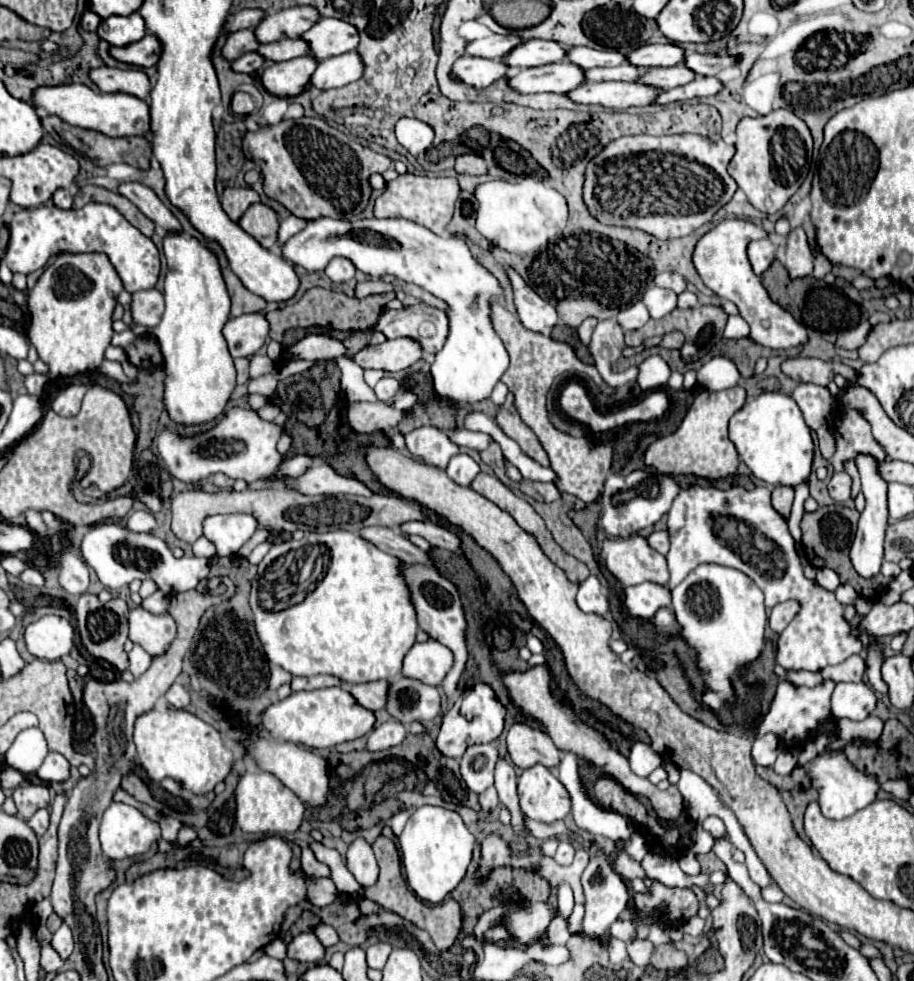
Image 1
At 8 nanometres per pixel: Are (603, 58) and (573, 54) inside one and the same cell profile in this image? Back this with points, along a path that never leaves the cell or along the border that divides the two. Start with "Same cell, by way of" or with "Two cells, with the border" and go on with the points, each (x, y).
Same cell, by way of (588, 56)

